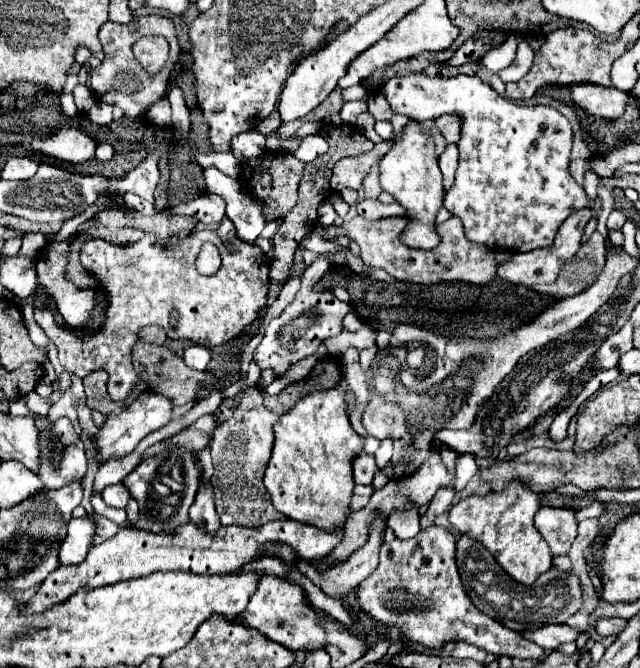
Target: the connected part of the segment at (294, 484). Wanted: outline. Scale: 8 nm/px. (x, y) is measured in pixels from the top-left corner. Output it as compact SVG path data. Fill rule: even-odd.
M344 367L343 371L343 379L339 383L338 386L327 389L327 390L318 390L318 392L314 392L314 394L310 394L310 396L306 396L306 398L302 398L290 412L286 412L282 418L280 418L280 422L274 426L274 434L276 434L276 442L274 442L274 450L272 450L272 458L270 458L270 462L268 462L268 468L266 468L266 474L264 474L264 484L266 484L266 488L268 488L268 494L270 494L270 498L272 498L272 504L274 504L274 508L278 510L278 512L282 512L286 518L290 518L290 520L298 520L298 522L304 522L304 524L312 524L312 526L316 526L316 528L320 528L320 530L324 530L324 532L338 532L338 530L342 530L344 528L344 524L346 524L346 518L348 518L348 514L352 512L350 510L350 500L352 500L352 496L354 496L354 478L352 478L352 468L350 468L350 458L354 458L354 452L356 450L360 450L362 448L362 438L358 438L358 434L354 434L354 430L352 430L352 426L350 426L350 420L346 418L346 402L344 402L344 392L346 392L348 388L348 382L346 382L346 378L344 378Z

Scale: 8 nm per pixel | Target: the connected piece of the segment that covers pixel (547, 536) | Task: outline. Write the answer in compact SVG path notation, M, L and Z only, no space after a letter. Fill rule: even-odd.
M542 506L534 516L534 526L552 548L552 554L566 554L576 538L578 522L571 508Z

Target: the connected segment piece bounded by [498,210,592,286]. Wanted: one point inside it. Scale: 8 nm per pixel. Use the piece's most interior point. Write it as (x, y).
(542, 266)

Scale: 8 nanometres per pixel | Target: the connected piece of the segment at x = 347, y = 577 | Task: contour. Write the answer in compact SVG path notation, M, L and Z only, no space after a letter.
M380 518L370 526L368 530L370 542L366 542L364 548L358 548L356 552L352 552L352 556L346 562L330 568L330 572L321 574L310 562L304 560L297 564L297 569L315 585L320 586L328 596L344 600L344 596L350 594L362 580L366 580L378 566L378 552L386 530L382 522L384 520Z

